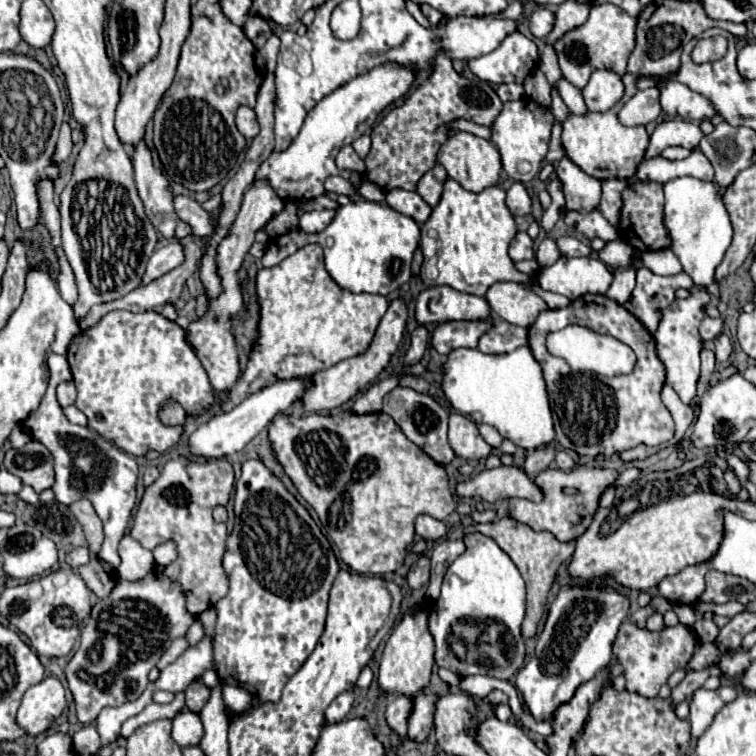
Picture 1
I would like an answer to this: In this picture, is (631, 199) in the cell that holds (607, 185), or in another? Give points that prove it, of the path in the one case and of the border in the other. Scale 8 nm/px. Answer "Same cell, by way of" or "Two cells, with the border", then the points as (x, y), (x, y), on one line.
Two cells, with the border (617, 229), (620, 217), (620, 210), (622, 207), (621, 193), (626, 189), (626, 186), (628, 186), (630, 181)

